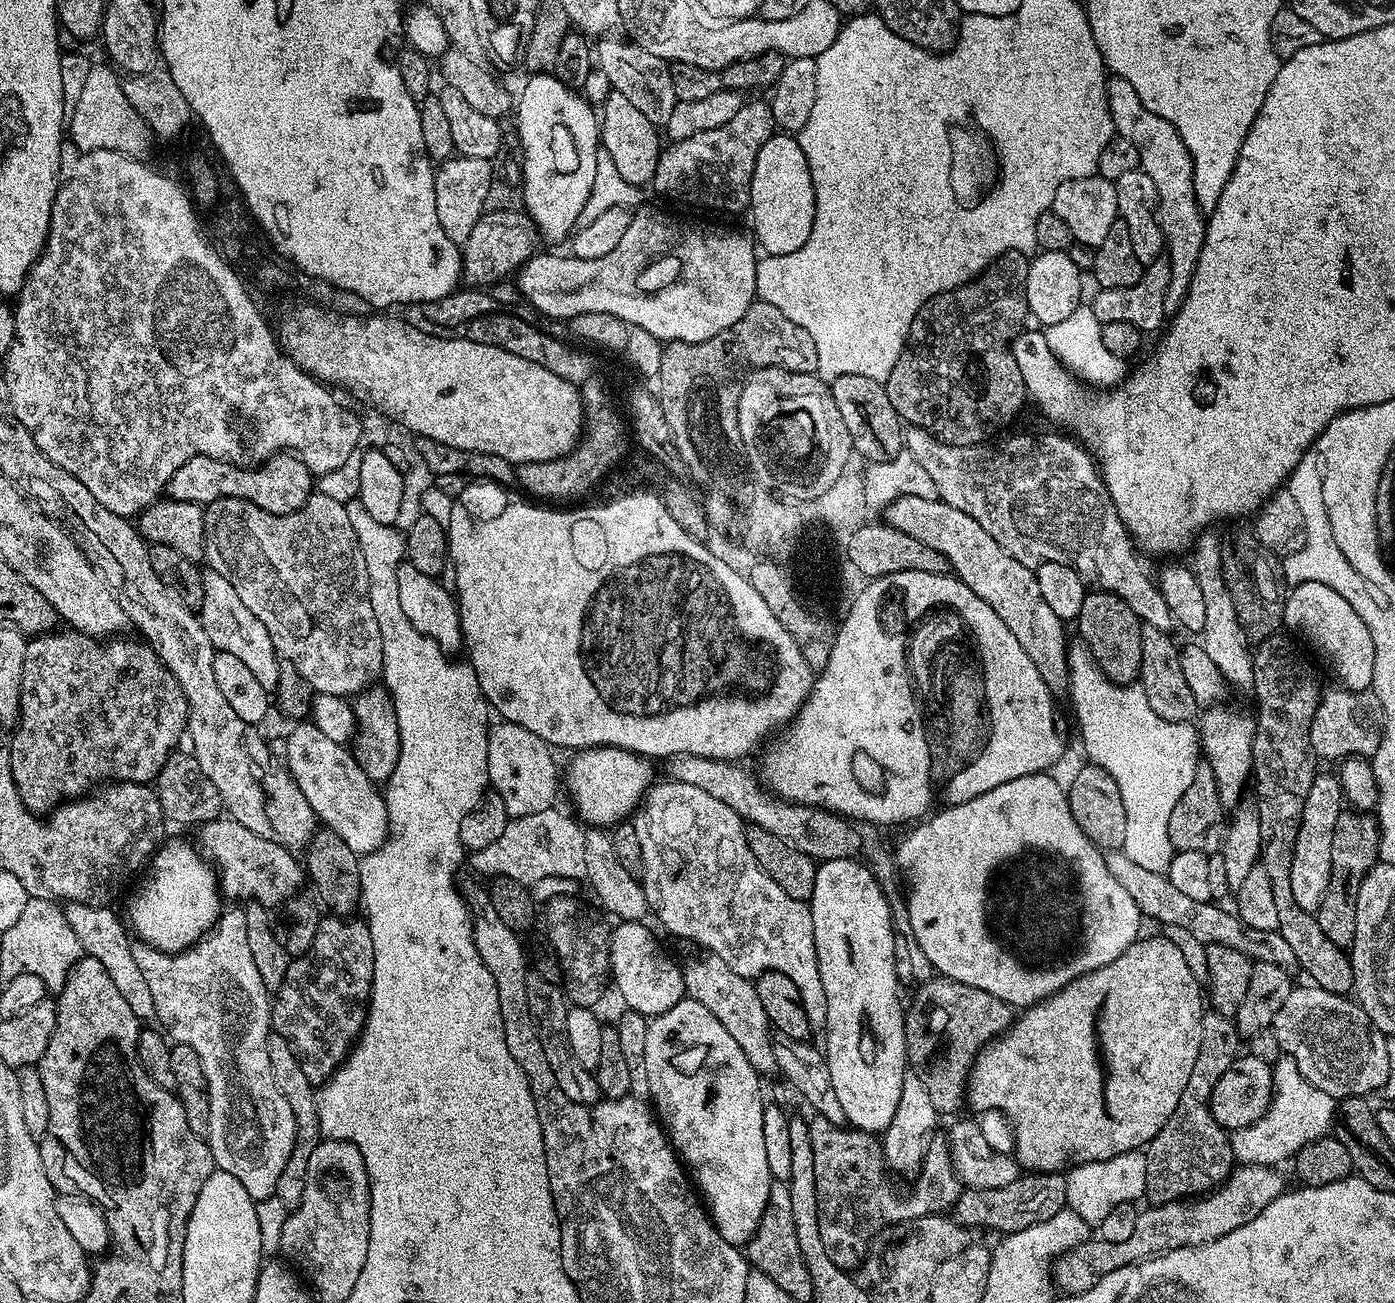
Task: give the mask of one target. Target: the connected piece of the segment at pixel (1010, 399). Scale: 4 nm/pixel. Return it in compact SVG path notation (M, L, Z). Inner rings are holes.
M1023 252L1002 254L970 282L937 292L934 298L915 309L908 325L908 340L884 384L890 406L894 406L905 425L926 430L943 444L970 446L985 443L995 428L1010 423L1023 410L1029 395L1012 353L1012 341L1025 331L1030 317L1026 302L1029 263Z

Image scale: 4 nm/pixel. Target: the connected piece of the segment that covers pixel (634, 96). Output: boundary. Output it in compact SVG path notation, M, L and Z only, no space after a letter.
M604 38L599 41L600 44L595 45L594 60L601 68L603 73L610 78L610 86L612 90L622 94L622 97L627 97L635 108L639 109L640 113L646 114L650 122L657 126L667 125L670 114L676 105L676 95L674 94L674 82L672 81L672 69L669 61L658 58L654 54L650 54L650 50L642 50L642 46L633 44L631 39L623 38L624 40L612 40L616 38Z

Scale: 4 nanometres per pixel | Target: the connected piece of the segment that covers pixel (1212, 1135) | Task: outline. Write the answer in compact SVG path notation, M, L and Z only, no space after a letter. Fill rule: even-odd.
M1215 1010L1205 1011L1202 1018L1202 1046L1198 1046L1198 1058L1194 1062L1194 1070L1186 1081L1186 1090L1182 1090L1182 1098L1178 1098L1178 1106L1174 1114L1158 1130L1158 1134L1146 1145L1146 1196L1153 1205L1169 1204L1171 1200L1187 1200L1199 1198L1217 1188L1228 1179L1234 1167L1229 1133L1214 1118L1208 1108L1210 1098L1214 1094L1214 1086L1218 1086L1218 1078L1226 1074L1230 1062L1242 1052L1242 1037L1236 1028L1233 1017L1223 1016Z

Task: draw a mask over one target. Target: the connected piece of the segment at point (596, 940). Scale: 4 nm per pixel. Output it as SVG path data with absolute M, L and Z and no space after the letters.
M572 896L561 900L552 900L548 909L543 909L542 920L548 923L548 940L552 943L552 952L560 963L560 972L564 975L562 987L564 995L573 1005L595 1009L596 1003L604 996L604 983L610 980L608 967L609 925L604 925L605 917L595 907L583 904Z

